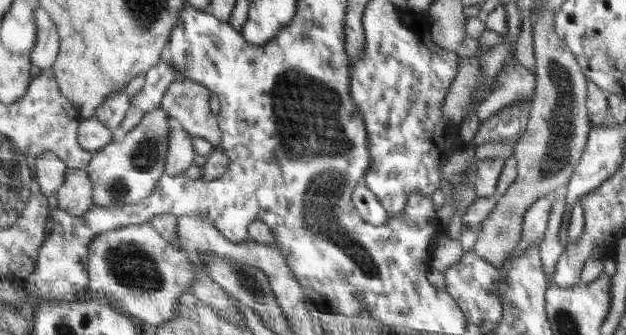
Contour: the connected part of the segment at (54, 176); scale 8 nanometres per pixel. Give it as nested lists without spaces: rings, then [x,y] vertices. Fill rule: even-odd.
[[[55,152],[42,153],[34,163],[36,186],[45,196],[52,196],[63,186],[67,174],[67,163]]]

